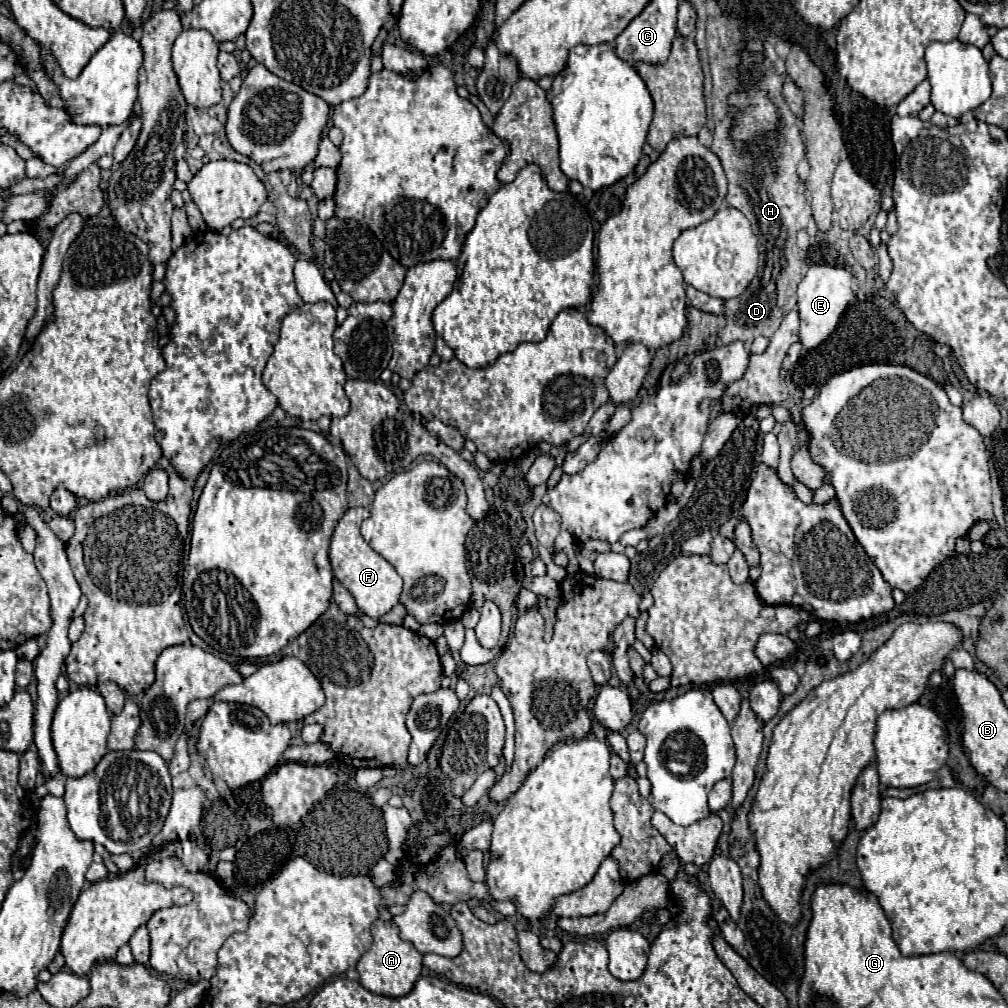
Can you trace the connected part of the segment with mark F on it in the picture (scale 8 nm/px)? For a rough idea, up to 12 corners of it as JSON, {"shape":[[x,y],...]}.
{"shape":[[368,508],[338,520],[330,562],[370,618],[392,610],[402,578],[360,534]]}

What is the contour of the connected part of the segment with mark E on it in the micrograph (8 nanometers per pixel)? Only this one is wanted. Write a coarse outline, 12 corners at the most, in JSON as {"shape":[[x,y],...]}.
{"shape":[[814,264],[798,284],[798,338],[818,348],[854,300],[852,274]]}

